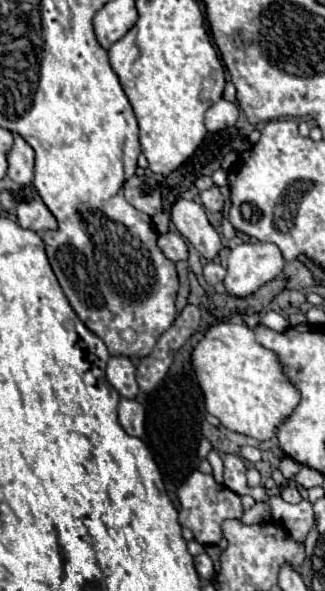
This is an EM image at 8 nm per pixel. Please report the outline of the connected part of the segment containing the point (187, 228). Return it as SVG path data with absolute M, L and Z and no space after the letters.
M177 197L171 205L171 219L179 233L199 249L205 259L215 259L221 251L221 239L211 227L203 205Z

